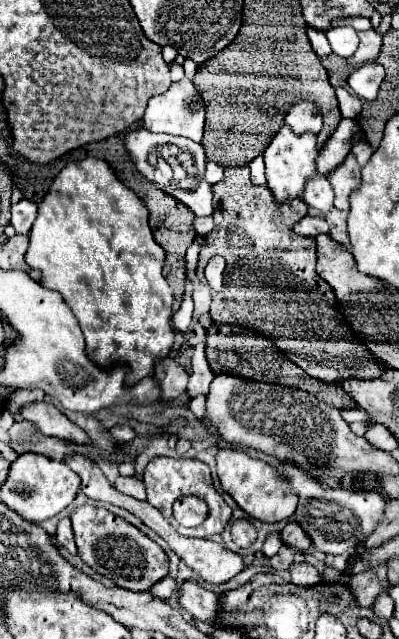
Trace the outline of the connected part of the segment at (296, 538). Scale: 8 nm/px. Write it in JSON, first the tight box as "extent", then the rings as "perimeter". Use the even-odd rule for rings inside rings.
{"extent":[280,523,310,551],"perimeter":[[[286,523],[284,529],[280,531],[280,539],[286,547],[290,549],[298,549],[298,551],[308,551],[310,549],[310,537],[304,535],[302,527],[296,527],[296,523]]]}

